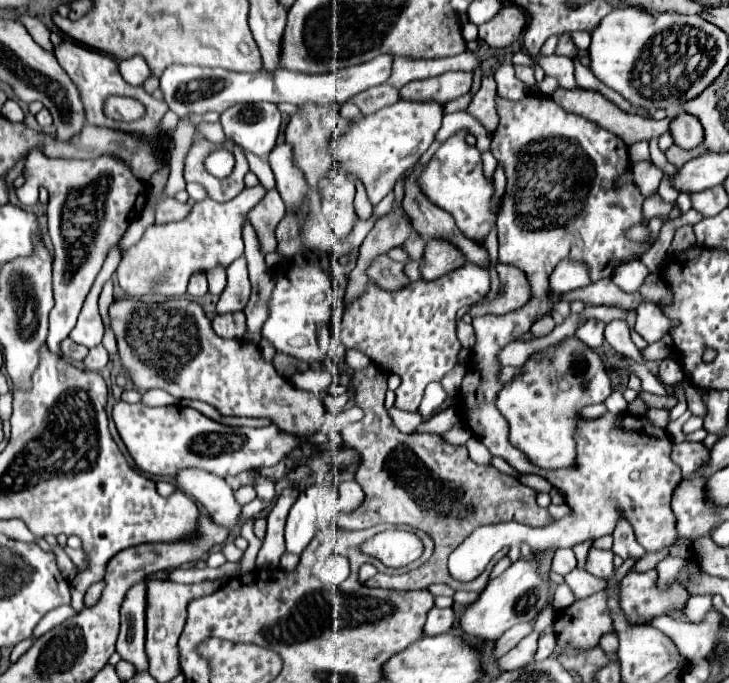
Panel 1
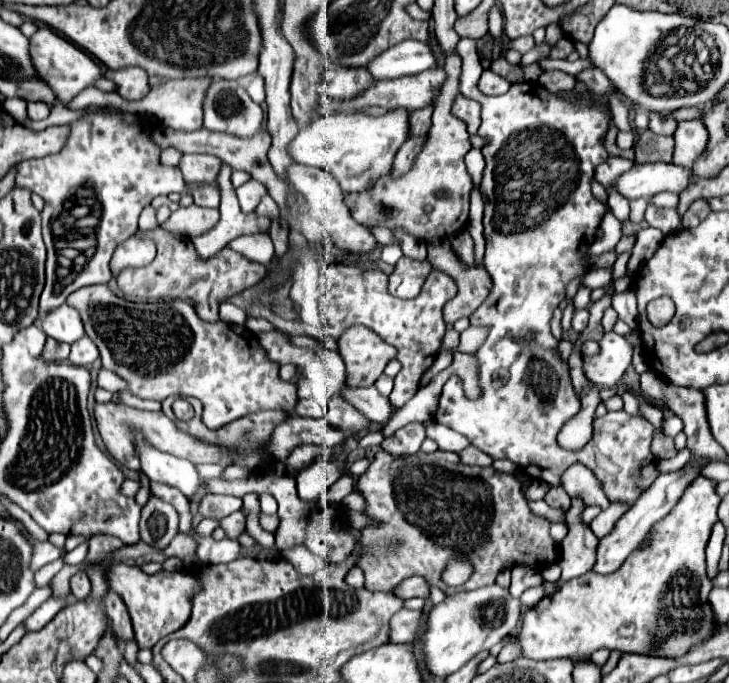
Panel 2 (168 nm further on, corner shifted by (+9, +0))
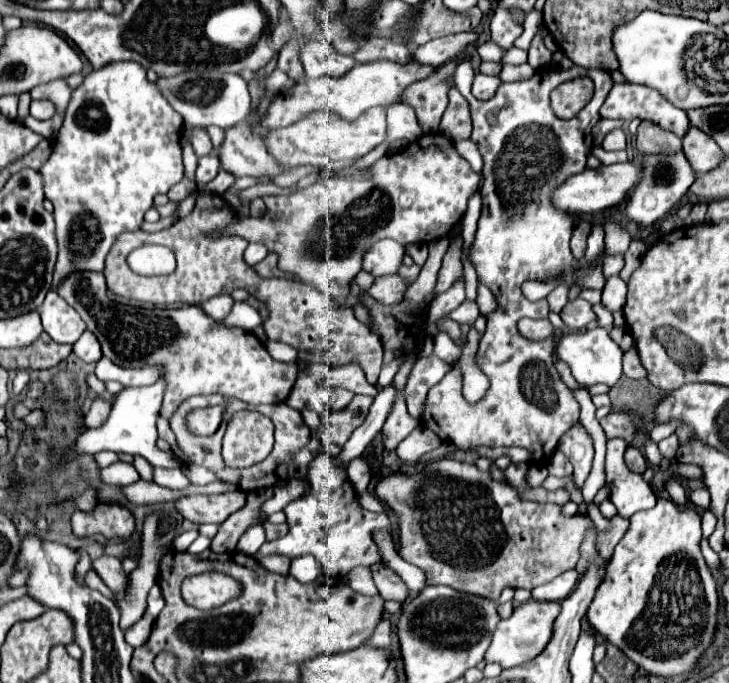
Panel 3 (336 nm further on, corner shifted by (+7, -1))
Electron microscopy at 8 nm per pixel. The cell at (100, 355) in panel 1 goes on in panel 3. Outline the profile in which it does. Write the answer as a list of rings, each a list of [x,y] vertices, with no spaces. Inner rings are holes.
[[[84,331],[84,335],[74,345],[74,355],[84,363],[96,363],[102,357],[98,339],[90,331]]]

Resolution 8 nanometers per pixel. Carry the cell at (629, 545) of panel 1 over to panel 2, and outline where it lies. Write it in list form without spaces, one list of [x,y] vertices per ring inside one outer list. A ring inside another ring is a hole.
[[[572,464],[570,468],[566,468],[566,472],[560,476],[562,480],[562,488],[568,492],[568,496],[574,498],[574,494],[582,494],[582,500],[592,506],[606,506],[610,504],[610,500],[606,498],[600,482],[594,478],[592,470],[588,470],[584,464]]]

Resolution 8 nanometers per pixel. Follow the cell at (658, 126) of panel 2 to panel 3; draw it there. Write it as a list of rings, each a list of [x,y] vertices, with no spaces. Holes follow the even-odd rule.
[[[614,83],[612,91],[608,93],[608,99],[604,101],[600,115],[606,119],[622,119],[622,121],[630,121],[630,119],[648,119],[652,123],[658,123],[660,127],[676,133],[678,137],[682,137],[686,133],[686,129],[690,127],[688,123],[688,115],[674,107],[672,103],[668,103],[662,95],[658,95],[654,89],[646,87],[646,85],[632,85],[632,83]]]

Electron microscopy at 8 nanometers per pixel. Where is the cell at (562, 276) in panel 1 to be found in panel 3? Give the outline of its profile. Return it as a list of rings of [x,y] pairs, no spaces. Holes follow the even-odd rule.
[[[606,255],[604,259],[602,259],[602,273],[604,273],[604,277],[608,279],[608,277],[612,277],[612,275],[618,275],[620,271],[622,271],[622,267],[624,267],[624,259],[622,259],[622,255]]]

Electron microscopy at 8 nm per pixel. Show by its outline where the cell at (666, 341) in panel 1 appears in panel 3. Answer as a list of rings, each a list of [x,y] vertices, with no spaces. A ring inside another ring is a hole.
[[[594,329],[586,333],[570,333],[564,335],[556,345],[556,359],[562,359],[570,365],[572,375],[578,383],[590,387],[596,383],[604,383],[612,387],[622,377],[622,349],[608,337],[606,329]]]

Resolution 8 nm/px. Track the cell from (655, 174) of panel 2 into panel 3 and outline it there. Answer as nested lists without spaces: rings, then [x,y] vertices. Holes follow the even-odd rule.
[[[618,163],[618,165],[600,165],[598,169],[586,169],[574,177],[570,177],[564,185],[560,185],[554,195],[552,201],[556,207],[570,211],[574,215],[582,215],[582,213],[596,213],[596,211],[604,211],[608,207],[616,207],[620,205],[628,195],[632,195],[632,187],[636,187],[636,183],[640,181],[640,165],[634,163]]]

